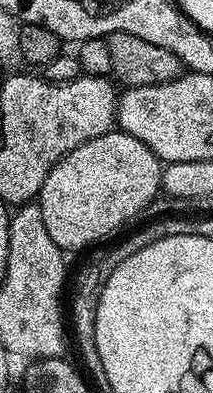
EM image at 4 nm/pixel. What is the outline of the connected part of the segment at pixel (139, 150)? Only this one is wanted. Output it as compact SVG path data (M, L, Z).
M111 130L100 138L92 138L76 146L76 150L69 152L50 171L48 178L44 178L40 207L44 214L44 226L48 226L48 234L52 234L52 238L57 241L98 240L101 236L108 235L110 223L114 220L114 208L110 204L118 204L118 220L122 224L128 223L141 212L145 213L150 203L159 195L163 167L163 161L156 154L152 154L152 150L148 150L148 146L140 142L140 138L132 138L121 130Z

